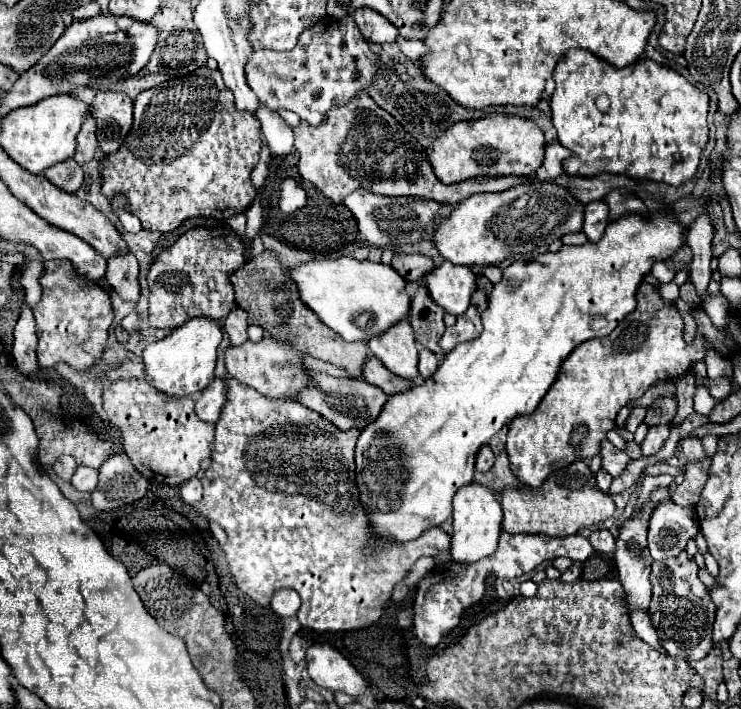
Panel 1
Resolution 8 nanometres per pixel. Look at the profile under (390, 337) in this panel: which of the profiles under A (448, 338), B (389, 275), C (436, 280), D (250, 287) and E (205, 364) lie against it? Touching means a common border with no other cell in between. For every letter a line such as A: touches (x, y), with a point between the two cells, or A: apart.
A: apart
B: touches (388, 329)
C: apart
D: touches (368, 348)
E: apart

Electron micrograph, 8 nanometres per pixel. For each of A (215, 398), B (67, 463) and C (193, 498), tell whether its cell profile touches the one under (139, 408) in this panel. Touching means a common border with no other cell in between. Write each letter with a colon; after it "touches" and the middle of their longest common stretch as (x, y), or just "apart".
A: touches (198, 415)
B: apart
C: touches (187, 480)

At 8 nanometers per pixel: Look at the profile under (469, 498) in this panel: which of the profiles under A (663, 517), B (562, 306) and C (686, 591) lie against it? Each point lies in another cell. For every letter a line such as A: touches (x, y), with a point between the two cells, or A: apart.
A: apart
B: touches (454, 495)
C: apart

